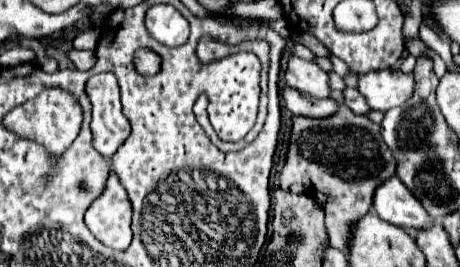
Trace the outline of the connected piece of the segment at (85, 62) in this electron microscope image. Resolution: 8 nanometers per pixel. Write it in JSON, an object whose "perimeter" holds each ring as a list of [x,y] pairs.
{"perimeter":[[[72,49],[68,53],[68,57],[74,63],[75,67],[80,71],[90,70],[96,63],[97,58],[92,50],[76,50]]]}

